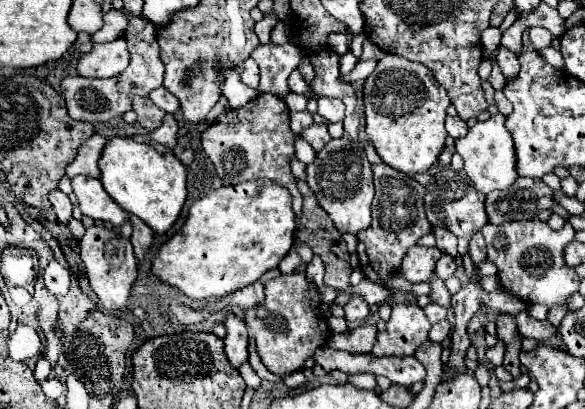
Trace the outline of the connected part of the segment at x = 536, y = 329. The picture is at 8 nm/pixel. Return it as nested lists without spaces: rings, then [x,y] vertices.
[[[520,312],[516,316],[516,320],[518,320],[518,330],[520,330],[522,338],[534,338],[534,340],[542,342],[544,338],[556,334],[556,328],[554,326],[544,326],[544,322],[528,316],[526,312]]]

